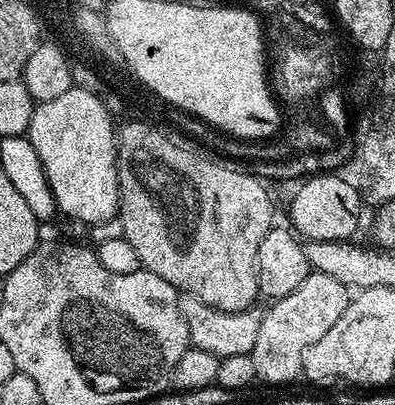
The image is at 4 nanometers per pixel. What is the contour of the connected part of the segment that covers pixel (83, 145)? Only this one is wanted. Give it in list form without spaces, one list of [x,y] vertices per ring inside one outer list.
[[[75,84],[62,96],[38,103],[33,112],[33,120],[29,120],[25,137],[33,144],[45,168],[45,176],[55,197],[58,213],[68,214],[79,222],[107,222],[110,218],[112,221],[119,213],[119,169],[115,147],[117,126],[116,123],[111,123],[109,111],[111,110],[102,97]]]

